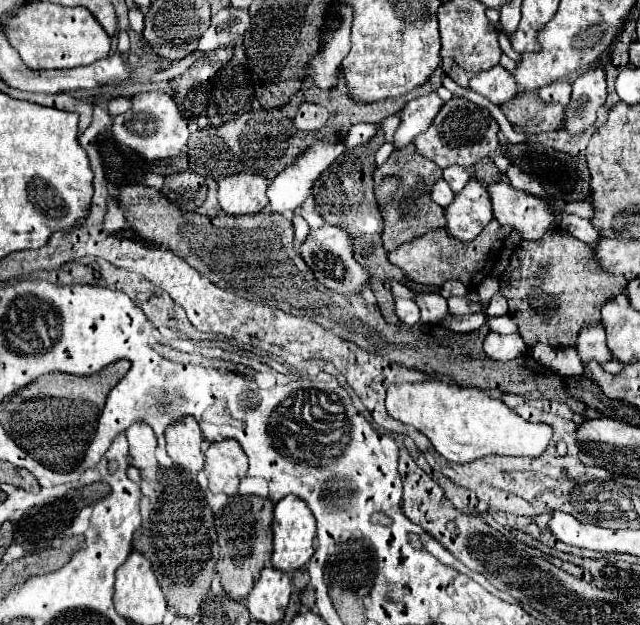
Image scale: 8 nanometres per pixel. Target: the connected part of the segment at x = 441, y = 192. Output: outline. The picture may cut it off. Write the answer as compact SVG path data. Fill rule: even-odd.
M438 179L438 181L432 185L430 197L432 197L432 201L438 203L440 207L446 207L446 205L450 203L450 199L454 197L454 193L452 193L452 189L448 187L448 183L446 183L444 179Z

